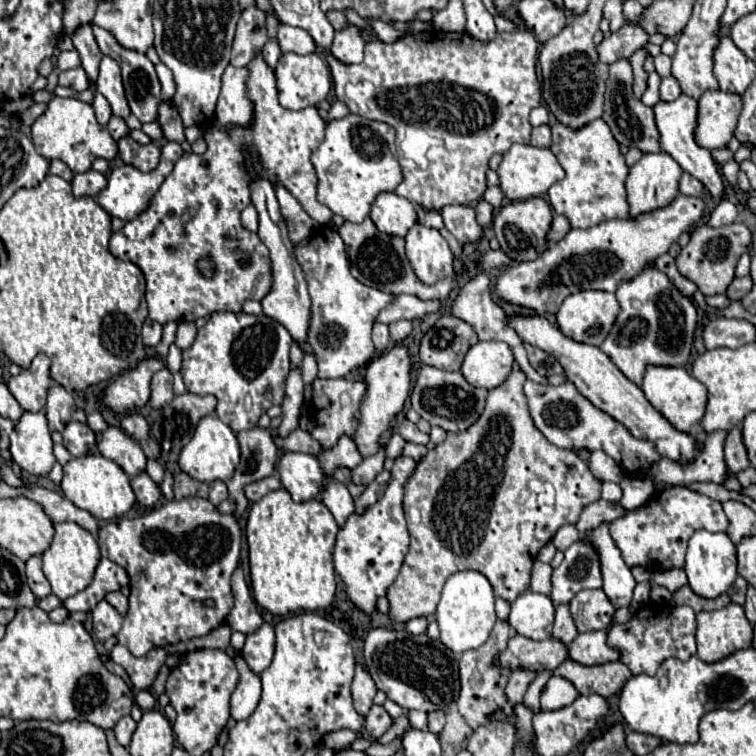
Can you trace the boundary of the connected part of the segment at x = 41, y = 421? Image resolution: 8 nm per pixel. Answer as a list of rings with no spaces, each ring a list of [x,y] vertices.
[[[26,411],[10,435],[12,459],[30,475],[48,475],[56,457],[52,453],[52,437],[42,411]]]

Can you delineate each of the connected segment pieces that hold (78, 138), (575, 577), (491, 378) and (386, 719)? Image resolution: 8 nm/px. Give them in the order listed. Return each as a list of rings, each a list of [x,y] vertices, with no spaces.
[[[52,97],[50,99],[46,111],[32,125],[32,143],[42,157],[60,159],[74,173],[90,171],[94,159],[104,157],[112,161],[118,153],[116,141],[112,139],[108,129],[96,121],[94,107],[76,97]]]
[[[582,539],[564,551],[564,561],[552,573],[552,593],[554,605],[570,603],[570,599],[582,589],[600,589],[602,575],[596,551]]]
[[[478,341],[464,357],[462,375],[474,387],[494,389],[512,371],[512,361],[514,355],[506,343]]]
[[[372,705],[370,713],[366,715],[366,731],[370,733],[370,737],[378,739],[382,737],[392,725],[392,717],[388,715],[388,711],[380,705]]]

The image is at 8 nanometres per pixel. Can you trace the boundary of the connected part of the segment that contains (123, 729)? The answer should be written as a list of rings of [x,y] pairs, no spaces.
[[[130,715],[122,717],[122,719],[116,723],[114,733],[116,733],[116,739],[118,739],[118,743],[120,743],[122,747],[128,747],[128,743],[130,743],[130,739],[132,739],[134,729],[136,729],[136,721],[134,721]]]

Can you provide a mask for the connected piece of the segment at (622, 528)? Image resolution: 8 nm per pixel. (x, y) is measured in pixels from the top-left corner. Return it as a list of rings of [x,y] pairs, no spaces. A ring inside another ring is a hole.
[[[670,487],[654,495],[642,509],[626,513],[612,521],[610,535],[622,551],[628,567],[644,567],[646,571],[664,571],[672,567],[684,567],[684,553],[690,535],[698,529],[726,531],[728,519],[722,505],[706,495],[700,495],[688,487]]]

